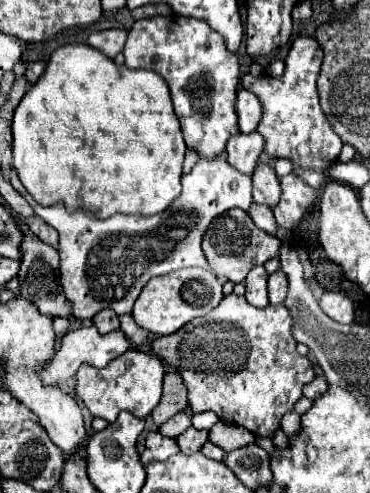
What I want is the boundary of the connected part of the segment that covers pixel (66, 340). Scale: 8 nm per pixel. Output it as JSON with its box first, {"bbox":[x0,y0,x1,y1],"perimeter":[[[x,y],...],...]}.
{"bbox":[39,326,131,386],"perimeter":[[[83,326],[83,328],[79,328],[79,330],[69,330],[69,332],[61,338],[59,348],[55,350],[55,354],[53,354],[51,362],[47,364],[47,368],[43,368],[43,372],[39,374],[39,378],[43,380],[43,384],[55,384],[55,386],[59,386],[61,382],[73,378],[75,372],[77,372],[77,368],[79,368],[83,362],[87,362],[87,364],[91,364],[91,366],[95,366],[95,368],[103,368],[103,366],[107,366],[113,358],[121,356],[121,354],[123,354],[125,350],[129,350],[129,348],[131,348],[131,344],[129,344],[127,340],[123,340],[123,332],[121,332],[121,330],[115,330],[115,332],[111,332],[111,334],[99,334],[95,326]]]}

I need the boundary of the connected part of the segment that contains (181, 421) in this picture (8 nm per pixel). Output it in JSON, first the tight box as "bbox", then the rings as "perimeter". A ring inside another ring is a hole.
{"bbox":[159,412,191,438],"perimeter":[[[179,412],[179,414],[175,414],[171,420],[167,420],[165,424],[161,424],[161,426],[159,426],[159,432],[161,432],[163,436],[177,438],[177,436],[183,434],[189,426],[191,426],[191,418],[189,418],[185,412]]]}

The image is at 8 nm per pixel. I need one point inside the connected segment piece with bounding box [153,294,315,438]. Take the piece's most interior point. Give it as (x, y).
(241, 363)

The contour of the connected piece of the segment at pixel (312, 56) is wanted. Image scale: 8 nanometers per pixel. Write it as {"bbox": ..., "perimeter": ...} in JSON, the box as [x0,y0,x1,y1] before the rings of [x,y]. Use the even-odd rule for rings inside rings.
{"bbox":[241,36,341,170],"perimeter":[[[301,36],[291,44],[291,50],[285,58],[285,72],[281,78],[254,77],[245,74],[241,86],[253,92],[263,108],[263,116],[257,132],[265,138],[265,152],[273,158],[289,158],[295,168],[315,168],[327,170],[341,152],[341,138],[333,132],[331,124],[325,120],[325,114],[319,106],[317,96],[317,76],[323,60],[323,50],[317,40],[311,36]]]}

